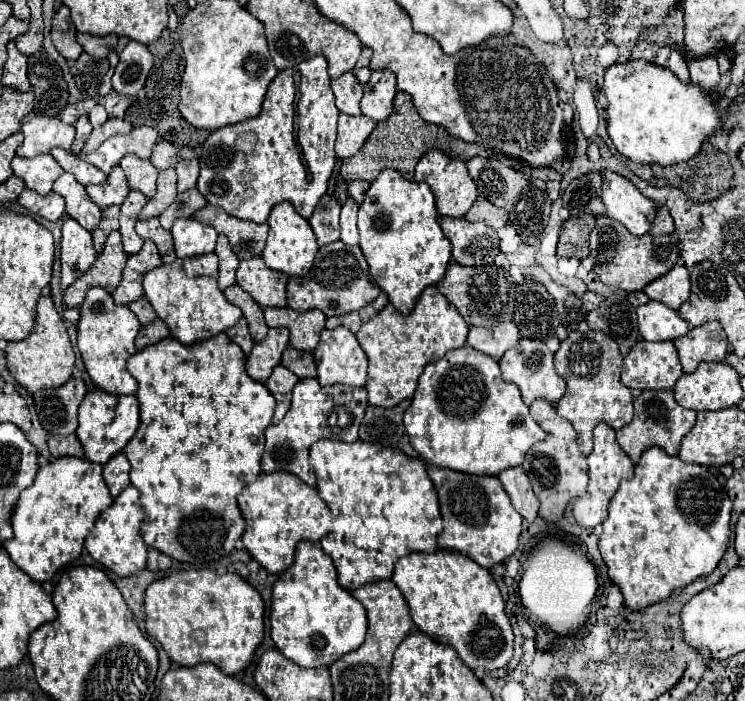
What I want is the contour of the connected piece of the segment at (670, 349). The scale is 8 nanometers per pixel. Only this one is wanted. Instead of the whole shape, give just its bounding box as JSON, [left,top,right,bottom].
[622,340,682,390]

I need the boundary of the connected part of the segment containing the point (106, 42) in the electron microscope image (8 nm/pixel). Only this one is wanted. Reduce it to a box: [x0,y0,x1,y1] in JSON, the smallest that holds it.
[76,32,114,58]

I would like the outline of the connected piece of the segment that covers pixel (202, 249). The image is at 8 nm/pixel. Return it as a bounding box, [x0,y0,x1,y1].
[170,218,218,258]

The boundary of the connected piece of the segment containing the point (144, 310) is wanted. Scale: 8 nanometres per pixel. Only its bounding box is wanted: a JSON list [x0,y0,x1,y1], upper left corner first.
[128,296,156,326]

